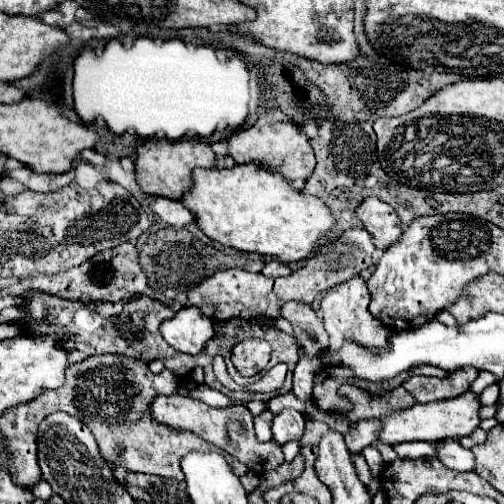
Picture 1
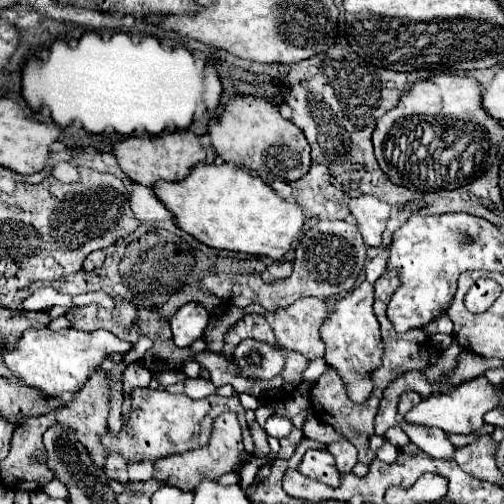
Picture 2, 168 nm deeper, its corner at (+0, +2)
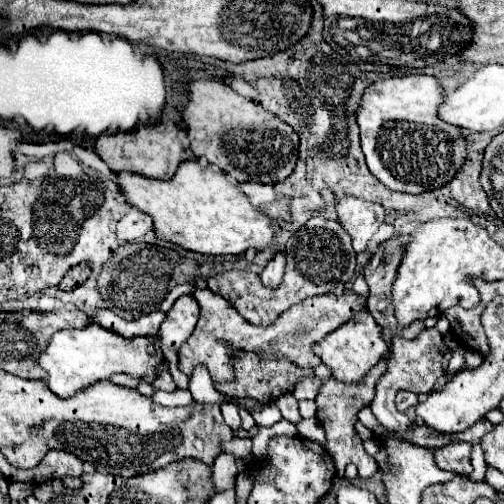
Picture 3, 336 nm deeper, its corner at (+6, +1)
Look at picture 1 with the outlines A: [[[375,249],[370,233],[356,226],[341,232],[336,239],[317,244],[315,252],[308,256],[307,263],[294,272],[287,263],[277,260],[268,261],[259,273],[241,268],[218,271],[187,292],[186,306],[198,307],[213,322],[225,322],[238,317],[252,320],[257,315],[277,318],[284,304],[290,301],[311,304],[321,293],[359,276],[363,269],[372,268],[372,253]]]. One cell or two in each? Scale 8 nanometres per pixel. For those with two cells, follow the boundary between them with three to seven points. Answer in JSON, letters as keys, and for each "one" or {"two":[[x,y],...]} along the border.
{"A":{"two":[[260,272],[269,277],[281,277],[292,273]]}}

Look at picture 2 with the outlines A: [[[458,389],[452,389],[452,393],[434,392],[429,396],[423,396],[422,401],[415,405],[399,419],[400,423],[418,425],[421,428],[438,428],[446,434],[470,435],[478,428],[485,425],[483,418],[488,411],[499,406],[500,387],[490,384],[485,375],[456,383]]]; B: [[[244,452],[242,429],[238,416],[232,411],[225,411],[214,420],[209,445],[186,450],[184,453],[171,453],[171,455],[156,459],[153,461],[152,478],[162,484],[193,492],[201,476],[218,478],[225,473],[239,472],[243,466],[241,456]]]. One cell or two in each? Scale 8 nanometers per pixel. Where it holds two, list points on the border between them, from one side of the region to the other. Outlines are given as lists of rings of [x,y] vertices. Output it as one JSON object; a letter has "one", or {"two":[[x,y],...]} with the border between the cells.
{"A":"one","B":"one"}

